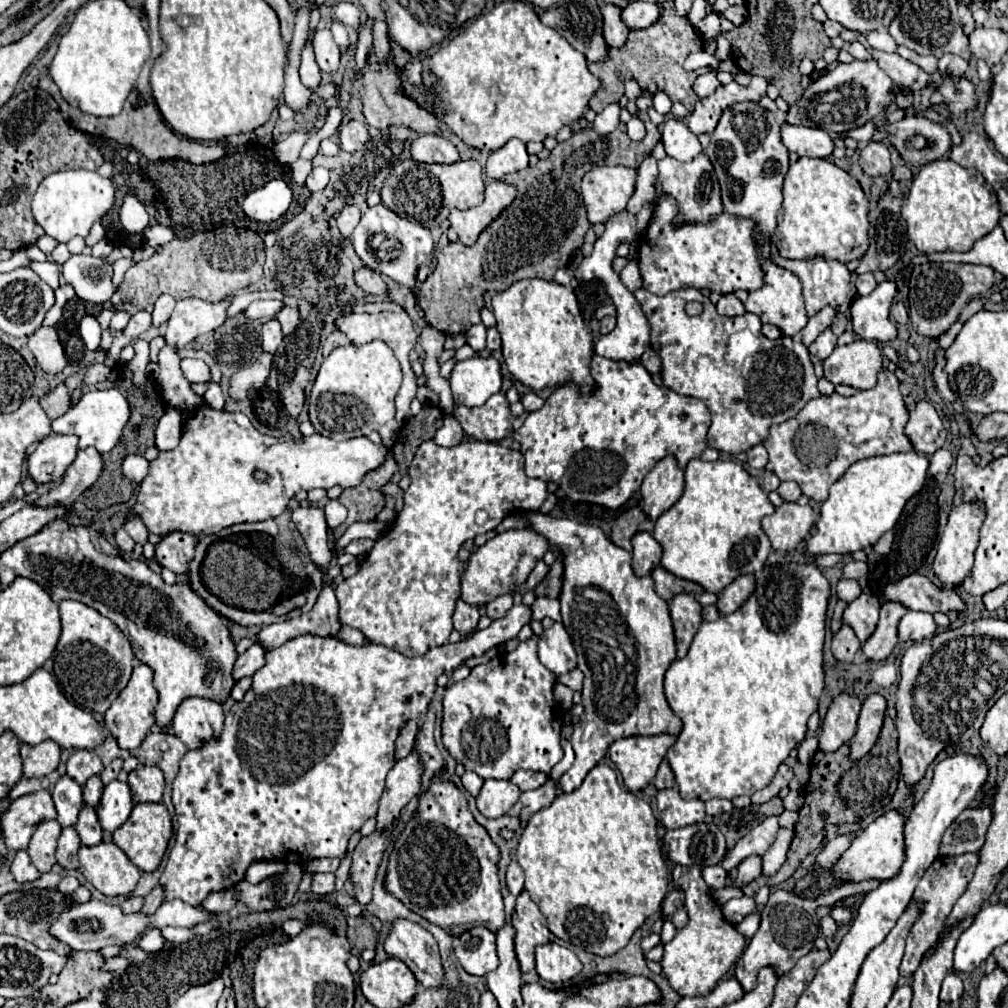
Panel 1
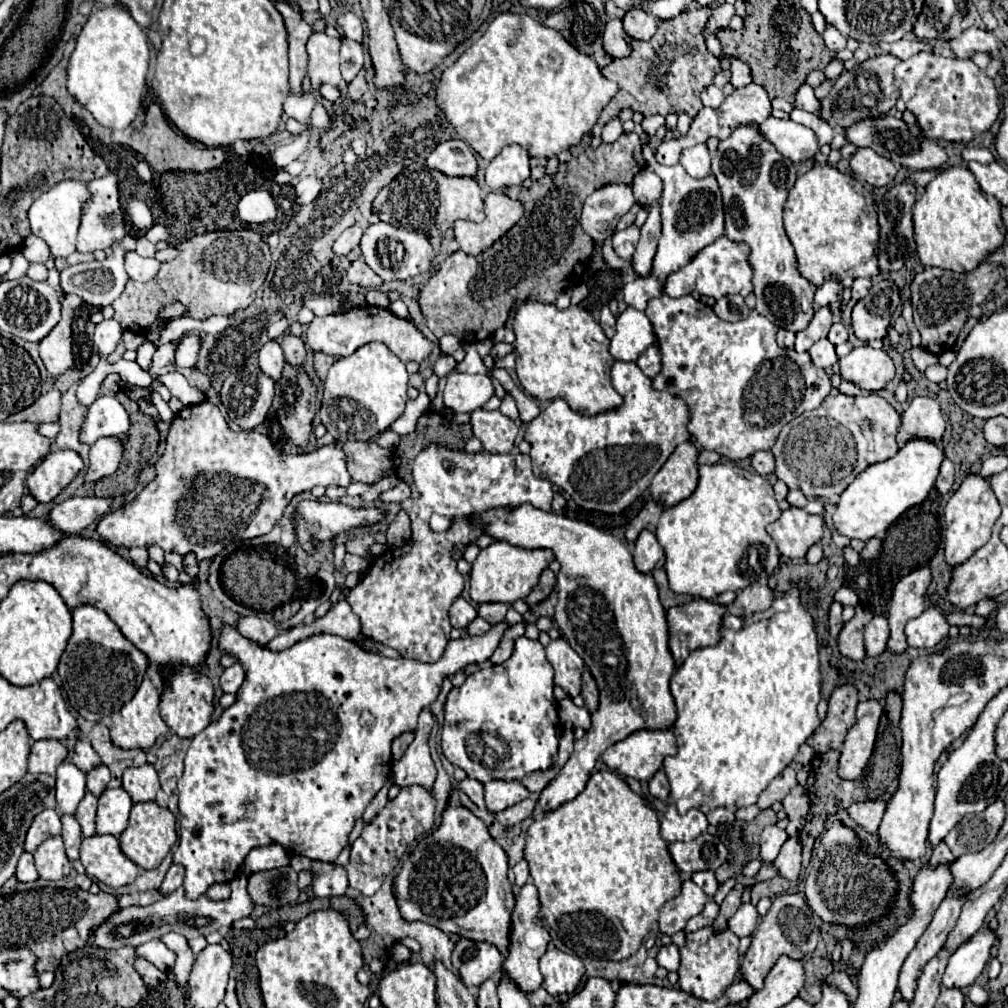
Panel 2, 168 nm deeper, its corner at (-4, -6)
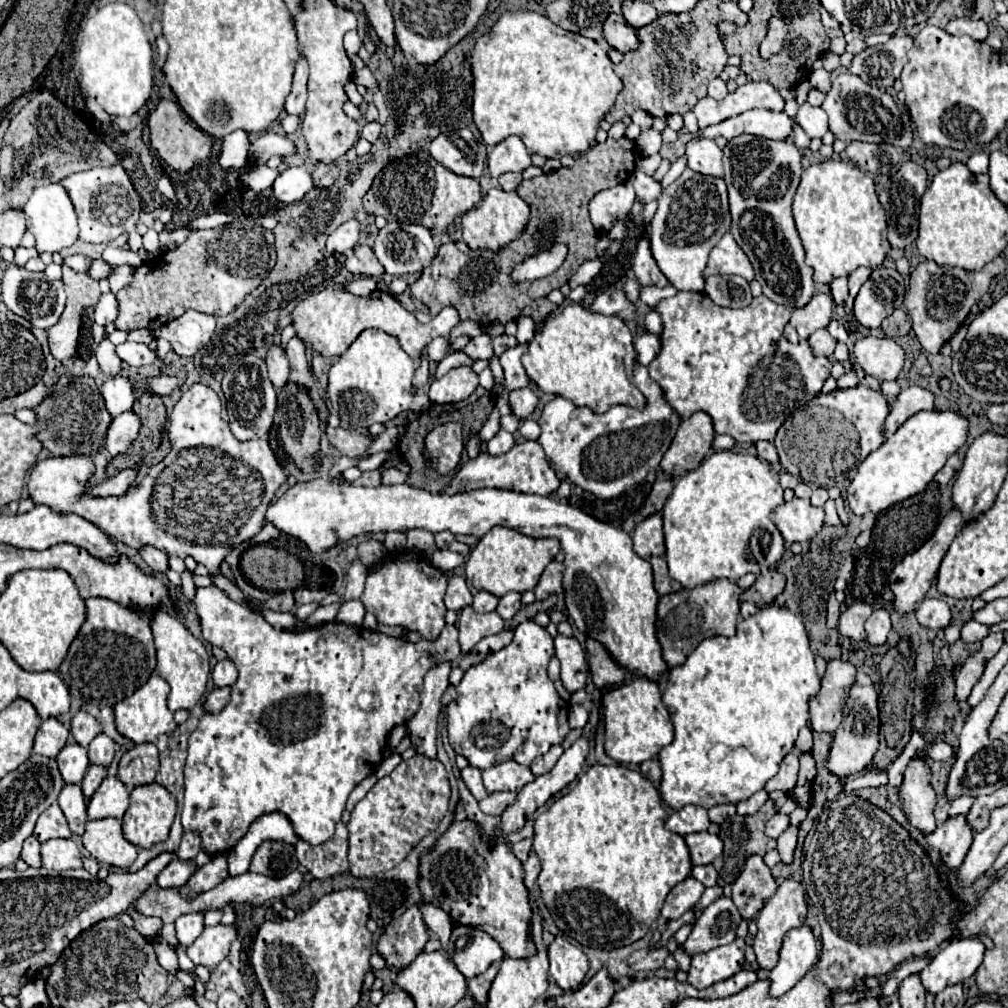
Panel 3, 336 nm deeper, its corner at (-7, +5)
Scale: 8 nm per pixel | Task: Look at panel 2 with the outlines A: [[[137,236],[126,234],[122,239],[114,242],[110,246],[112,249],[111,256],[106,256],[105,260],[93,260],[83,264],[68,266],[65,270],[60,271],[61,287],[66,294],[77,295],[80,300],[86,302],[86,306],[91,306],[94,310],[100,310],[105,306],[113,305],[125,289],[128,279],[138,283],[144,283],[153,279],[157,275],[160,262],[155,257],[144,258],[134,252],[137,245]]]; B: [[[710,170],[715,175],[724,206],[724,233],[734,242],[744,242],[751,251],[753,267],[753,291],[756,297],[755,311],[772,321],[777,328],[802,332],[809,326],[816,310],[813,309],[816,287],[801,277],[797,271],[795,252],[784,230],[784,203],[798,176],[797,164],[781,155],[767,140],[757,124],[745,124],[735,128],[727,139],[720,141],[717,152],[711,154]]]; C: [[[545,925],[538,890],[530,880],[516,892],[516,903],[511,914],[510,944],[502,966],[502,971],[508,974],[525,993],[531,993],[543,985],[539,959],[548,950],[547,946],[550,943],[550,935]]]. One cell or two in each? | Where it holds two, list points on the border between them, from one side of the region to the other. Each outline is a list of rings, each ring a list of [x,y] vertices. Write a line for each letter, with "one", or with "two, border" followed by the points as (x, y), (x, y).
A: two, border (133, 251), (130, 250), (124, 256), (123, 262), (124, 270), (129, 278)
B: one
C: one

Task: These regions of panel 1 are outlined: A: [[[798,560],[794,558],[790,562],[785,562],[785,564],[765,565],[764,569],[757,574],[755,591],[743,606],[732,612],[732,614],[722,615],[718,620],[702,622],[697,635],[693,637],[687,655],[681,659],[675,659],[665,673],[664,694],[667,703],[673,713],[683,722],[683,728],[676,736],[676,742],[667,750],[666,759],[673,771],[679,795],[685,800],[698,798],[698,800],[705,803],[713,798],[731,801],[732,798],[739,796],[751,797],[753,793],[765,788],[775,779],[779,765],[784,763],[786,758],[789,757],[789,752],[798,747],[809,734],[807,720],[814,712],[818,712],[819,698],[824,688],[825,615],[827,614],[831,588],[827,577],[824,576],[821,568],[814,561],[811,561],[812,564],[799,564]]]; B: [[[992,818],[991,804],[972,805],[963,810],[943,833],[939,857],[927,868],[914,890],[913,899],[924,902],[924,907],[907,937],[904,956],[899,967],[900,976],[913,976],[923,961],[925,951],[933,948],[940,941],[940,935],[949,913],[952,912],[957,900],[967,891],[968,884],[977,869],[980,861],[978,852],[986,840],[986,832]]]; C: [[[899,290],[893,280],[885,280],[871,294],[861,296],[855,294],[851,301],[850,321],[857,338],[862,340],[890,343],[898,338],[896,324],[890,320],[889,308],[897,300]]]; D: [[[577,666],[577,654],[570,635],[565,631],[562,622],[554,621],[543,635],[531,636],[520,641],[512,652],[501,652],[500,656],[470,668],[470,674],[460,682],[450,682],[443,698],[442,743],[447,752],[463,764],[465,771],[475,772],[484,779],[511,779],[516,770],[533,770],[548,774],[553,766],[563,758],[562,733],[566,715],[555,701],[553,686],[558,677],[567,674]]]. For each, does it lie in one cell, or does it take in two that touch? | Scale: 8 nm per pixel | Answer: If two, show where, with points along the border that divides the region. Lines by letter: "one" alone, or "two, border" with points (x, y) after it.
A: one
B: two, border (977, 853), (966, 852), (957, 855), (940, 855)
C: one
D: two, border (539, 637), (537, 640), (537, 657), (557, 677)

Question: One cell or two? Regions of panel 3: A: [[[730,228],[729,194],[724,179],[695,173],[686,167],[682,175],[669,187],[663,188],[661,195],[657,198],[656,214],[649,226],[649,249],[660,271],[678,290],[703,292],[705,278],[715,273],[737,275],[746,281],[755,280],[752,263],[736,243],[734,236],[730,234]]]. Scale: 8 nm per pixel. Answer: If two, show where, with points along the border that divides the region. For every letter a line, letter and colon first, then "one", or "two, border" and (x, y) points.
A: two, border (728, 232), (711, 249), (703, 273), (704, 278)

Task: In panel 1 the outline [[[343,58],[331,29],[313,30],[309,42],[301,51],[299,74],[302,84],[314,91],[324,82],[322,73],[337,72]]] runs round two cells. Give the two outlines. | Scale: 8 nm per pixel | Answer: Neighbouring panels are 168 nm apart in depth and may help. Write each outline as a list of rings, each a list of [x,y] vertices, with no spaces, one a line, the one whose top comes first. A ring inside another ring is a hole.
[[[331,29],[313,30],[309,43],[313,49],[315,62],[322,73],[333,74],[339,70],[344,57],[335,43]]]
[[[305,44],[301,51],[301,65],[299,68],[301,82],[304,86],[314,91],[324,82],[324,76],[315,62],[314,53],[311,44]]]

